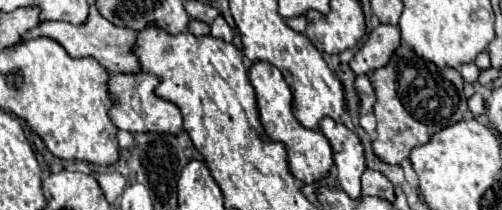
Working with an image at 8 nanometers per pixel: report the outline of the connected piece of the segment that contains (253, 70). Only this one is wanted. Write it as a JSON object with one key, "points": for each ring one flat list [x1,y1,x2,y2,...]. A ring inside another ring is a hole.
{"points":[[259,60,249,68,249,80,251,80,255,94,257,94,261,124,271,140,279,140,285,144,291,174,303,184,321,182,325,178,325,174,329,172,329,168,333,166,329,140,323,136,321,130,309,130,309,128,301,126,299,120,293,116,293,110,291,110,293,96,291,96,291,90,287,86,283,74,273,64]]}

